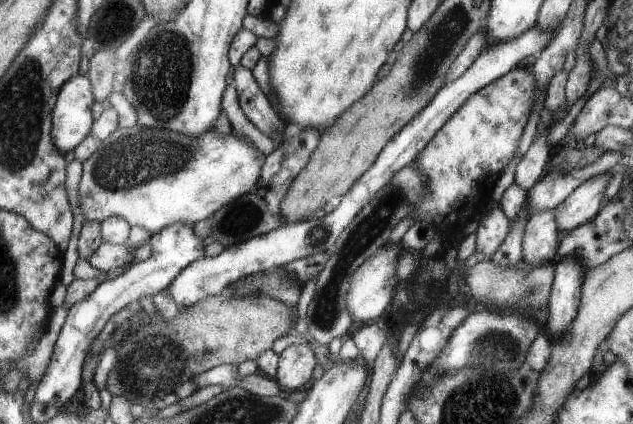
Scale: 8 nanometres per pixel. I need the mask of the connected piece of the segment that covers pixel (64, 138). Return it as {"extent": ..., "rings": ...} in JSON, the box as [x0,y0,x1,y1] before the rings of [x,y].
{"extent":[51,76,94,153],"rings":[[[87,76],[70,77],[59,90],[51,112],[51,141],[60,153],[73,151],[91,132],[94,101]]]}

